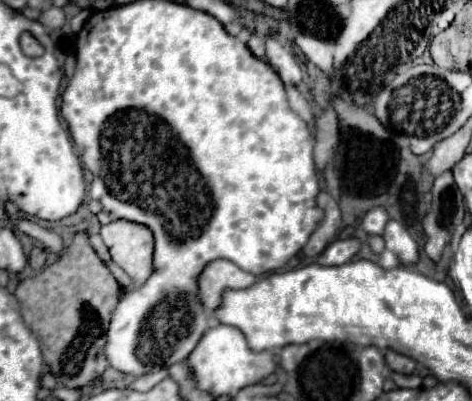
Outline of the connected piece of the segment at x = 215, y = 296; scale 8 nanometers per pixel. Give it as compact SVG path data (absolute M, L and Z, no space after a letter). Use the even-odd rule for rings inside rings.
M213 261L209 263L199 277L199 297L203 305L213 311L221 307L223 291L227 289L247 289L257 281L255 275L239 269L231 261Z

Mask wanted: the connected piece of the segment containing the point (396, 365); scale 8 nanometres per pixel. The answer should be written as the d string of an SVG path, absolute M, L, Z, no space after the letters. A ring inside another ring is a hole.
M385 351L385 361L387 361L387 367L397 371L397 373L413 373L413 367L415 367L415 361L403 353L397 353L397 351Z

